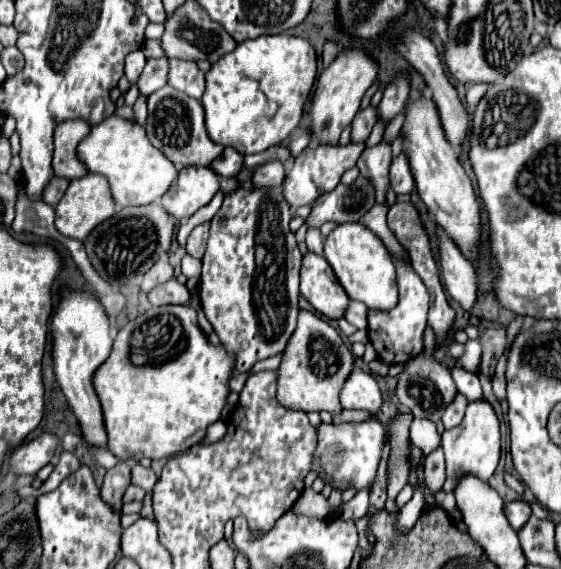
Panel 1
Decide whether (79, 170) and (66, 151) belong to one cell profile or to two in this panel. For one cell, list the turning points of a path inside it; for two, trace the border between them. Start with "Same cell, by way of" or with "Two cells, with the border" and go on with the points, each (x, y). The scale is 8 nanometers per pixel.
Same cell, by way of (69, 162)

